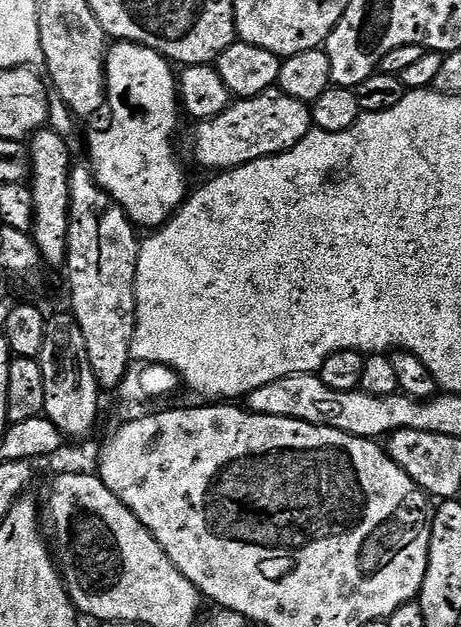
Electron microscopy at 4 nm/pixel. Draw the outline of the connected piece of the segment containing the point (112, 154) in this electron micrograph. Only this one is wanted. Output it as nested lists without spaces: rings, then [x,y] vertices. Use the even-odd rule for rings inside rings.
[[[117,41],[113,46],[116,47],[114,47],[113,50],[111,47],[106,54],[106,110],[107,113],[112,113],[112,123],[109,124],[108,130],[98,131],[97,134],[89,140],[88,154],[92,157],[92,159],[90,159],[90,165],[93,174],[96,175],[96,183],[128,213],[128,218],[132,223],[140,228],[143,228],[143,226],[159,228],[183,206],[184,199],[190,190],[190,185],[188,186],[187,180],[184,179],[184,170],[180,167],[180,162],[176,159],[175,152],[172,151],[172,133],[175,132],[176,125],[179,124],[180,118],[182,119],[182,103],[178,93],[178,78],[174,70],[172,74],[172,69],[174,69],[173,63],[165,58],[163,54],[157,52],[157,50],[140,46],[137,42]]]

